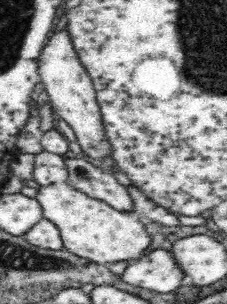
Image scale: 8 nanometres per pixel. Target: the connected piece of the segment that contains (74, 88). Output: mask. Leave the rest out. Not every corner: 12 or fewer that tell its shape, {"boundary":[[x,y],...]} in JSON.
{"boundary":[[63,25],[38,59],[52,109],[82,152],[112,157],[94,83]]}

